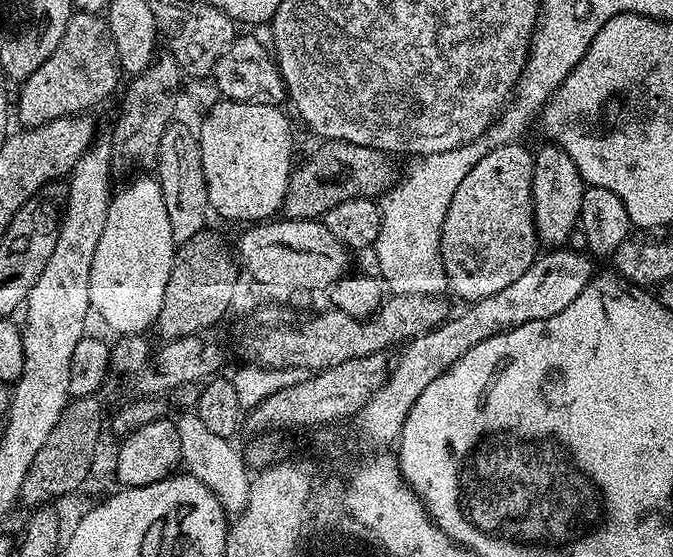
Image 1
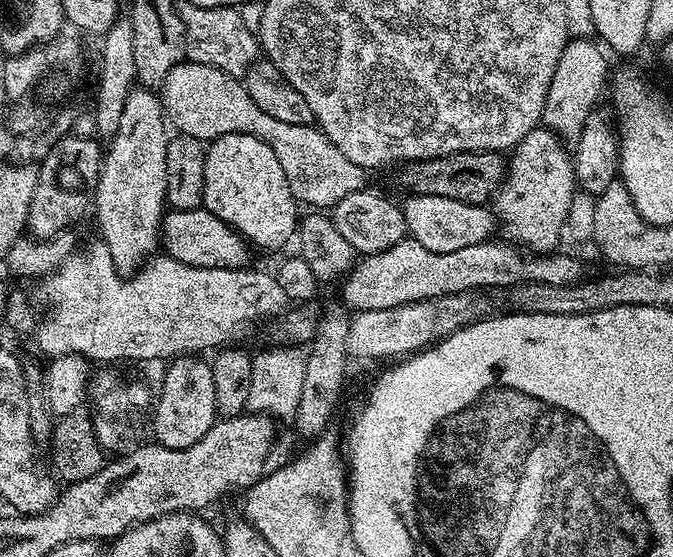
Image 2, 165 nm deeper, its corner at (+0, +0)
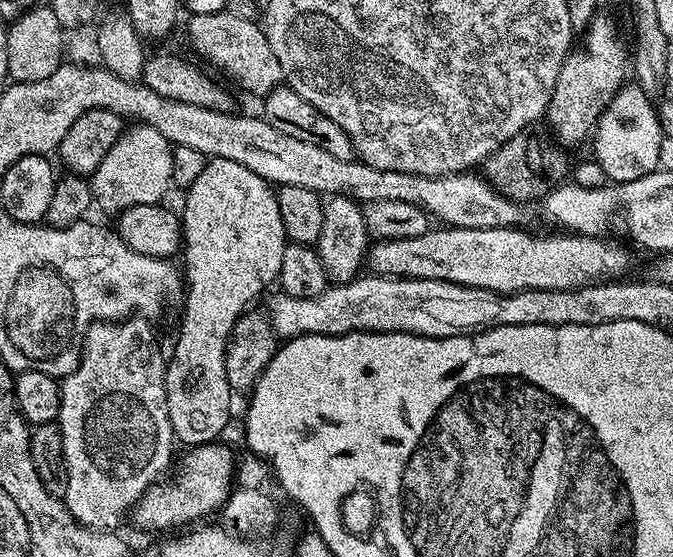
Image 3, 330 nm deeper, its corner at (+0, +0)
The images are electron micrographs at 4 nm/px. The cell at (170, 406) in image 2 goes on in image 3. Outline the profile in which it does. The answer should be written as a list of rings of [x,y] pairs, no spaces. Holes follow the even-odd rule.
[[[230,158],[209,159],[205,168],[202,170],[202,174],[198,175],[198,178],[183,193],[183,196],[182,257],[184,256],[184,264],[182,263],[182,276],[186,281],[186,291],[182,296],[184,317],[180,320],[180,333],[176,336],[176,345],[172,348],[172,356],[170,352],[166,360],[164,377],[166,378],[166,406],[170,410],[170,426],[172,427],[173,437],[179,443],[181,440],[184,446],[195,446],[219,441],[222,428],[226,426],[228,420],[233,419],[232,399],[234,399],[234,393],[230,382],[226,382],[226,342],[230,338],[230,330],[234,330],[234,322],[238,322],[238,318],[244,315],[246,309],[251,305],[248,303],[255,296],[262,295],[264,288],[270,287],[271,284],[275,285],[279,281],[286,237],[284,227],[282,226],[282,214],[278,210],[276,188],[269,184],[268,181],[263,180],[258,174],[254,174],[254,170],[248,170],[246,166],[242,166],[242,162],[230,162]]]

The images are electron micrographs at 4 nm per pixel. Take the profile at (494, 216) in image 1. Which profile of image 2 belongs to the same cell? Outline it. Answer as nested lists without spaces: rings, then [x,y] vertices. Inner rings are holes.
[[[537,126],[518,142],[510,159],[506,164],[504,183],[494,197],[494,211],[502,225],[509,241],[517,246],[526,246],[527,251],[533,254],[547,254],[555,252],[561,247],[560,235],[566,232],[570,202],[578,191],[576,183],[576,166],[569,149],[562,143],[560,137],[555,136],[551,130]]]

